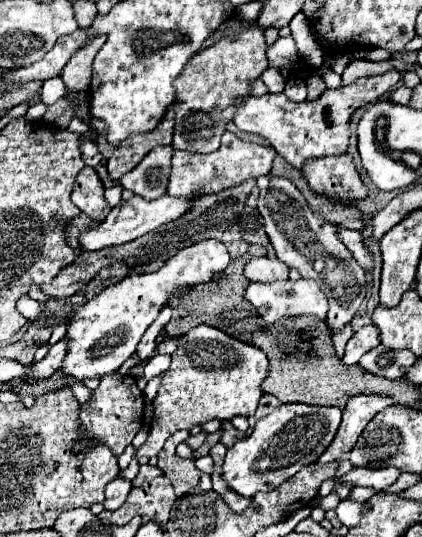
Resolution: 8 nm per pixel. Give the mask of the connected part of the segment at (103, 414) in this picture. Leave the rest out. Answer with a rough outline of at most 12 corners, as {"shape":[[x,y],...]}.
{"shape":[[129,374],[103,376],[79,412],[115,456],[141,430],[145,398]]}

